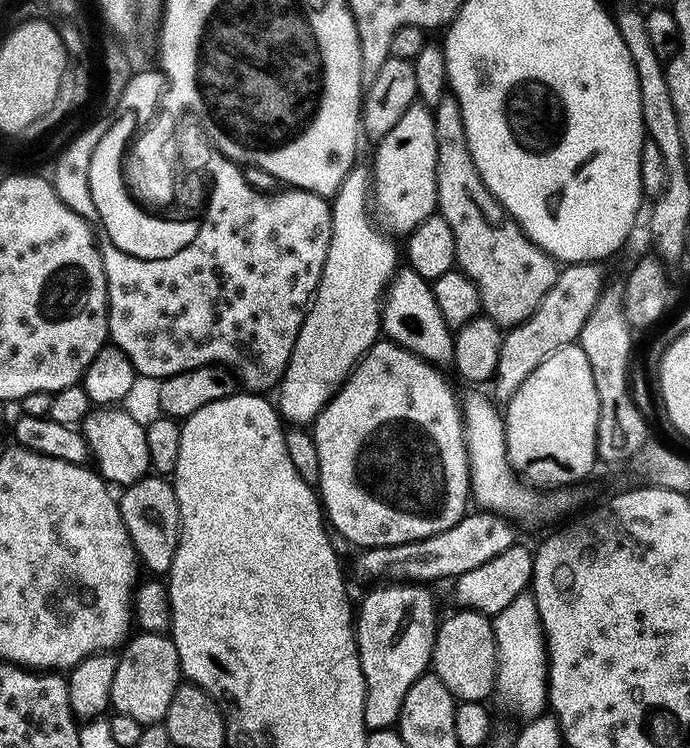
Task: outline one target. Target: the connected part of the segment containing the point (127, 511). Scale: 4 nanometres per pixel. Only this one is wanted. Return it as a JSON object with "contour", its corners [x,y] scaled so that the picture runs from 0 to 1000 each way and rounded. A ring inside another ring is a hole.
{"contour":[[[216,634],[184,648],[175,658],[180,659],[172,659],[171,672],[177,698],[197,731],[201,753],[220,763],[216,766],[242,767],[261,723],[261,678],[251,643],[232,634]]]}

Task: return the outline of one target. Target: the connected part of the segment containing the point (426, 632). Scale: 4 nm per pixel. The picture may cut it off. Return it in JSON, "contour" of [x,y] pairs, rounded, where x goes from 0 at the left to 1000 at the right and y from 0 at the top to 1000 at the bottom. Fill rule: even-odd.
{"contour":[[[557,778],[541,786],[513,824],[528,902],[528,972],[535,976],[568,973],[578,964],[588,922],[622,897],[635,838],[625,785],[609,778]]]}

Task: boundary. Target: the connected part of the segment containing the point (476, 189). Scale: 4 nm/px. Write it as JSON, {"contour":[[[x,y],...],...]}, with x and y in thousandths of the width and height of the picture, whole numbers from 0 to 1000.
{"contour":[[[645,127],[629,140],[629,184],[632,186],[632,277],[636,289],[658,307],[658,329],[661,330],[661,352],[665,362],[672,364],[693,382],[696,409],[700,421],[709,422],[726,440],[743,439],[755,433],[791,398],[797,382],[803,382],[809,368],[809,353],[794,338],[787,337],[768,317],[754,306],[754,301],[738,289],[736,283],[716,265],[716,259],[699,243],[693,233],[693,222],[687,222],[687,211],[681,206],[681,195],[675,190],[675,174],[670,168],[670,147],[659,128]]]}

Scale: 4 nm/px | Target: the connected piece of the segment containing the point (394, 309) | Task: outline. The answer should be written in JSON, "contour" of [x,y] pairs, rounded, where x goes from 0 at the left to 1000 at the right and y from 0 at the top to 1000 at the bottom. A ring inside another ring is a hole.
{"contour":[[[593,357],[578,360],[558,386],[552,405],[552,443],[570,459],[594,468],[622,485],[643,489],[657,481],[659,448],[635,413],[625,378]]]}

